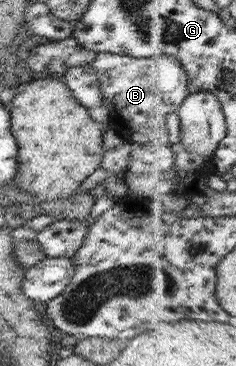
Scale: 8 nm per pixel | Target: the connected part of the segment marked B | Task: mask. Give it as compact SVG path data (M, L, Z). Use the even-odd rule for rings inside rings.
M99 52L91 66L100 81L104 104L109 110L111 126L116 134L133 145L171 146L169 116L179 112L194 92L182 60L172 55L137 59L112 52Z

